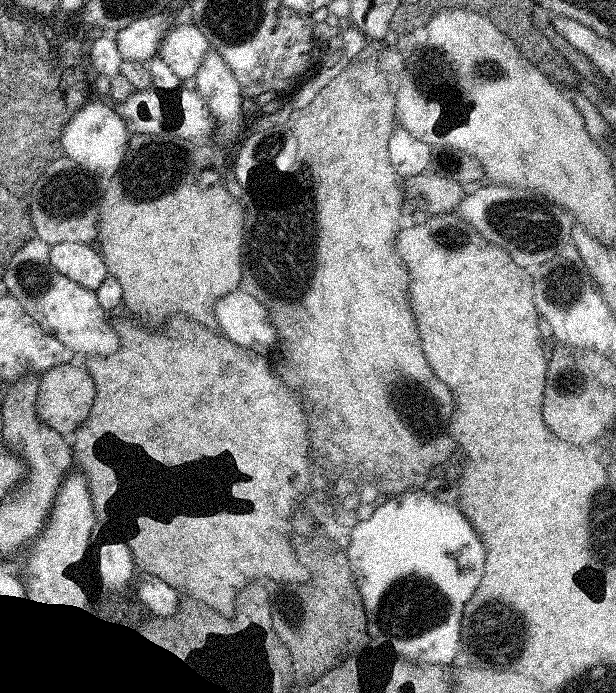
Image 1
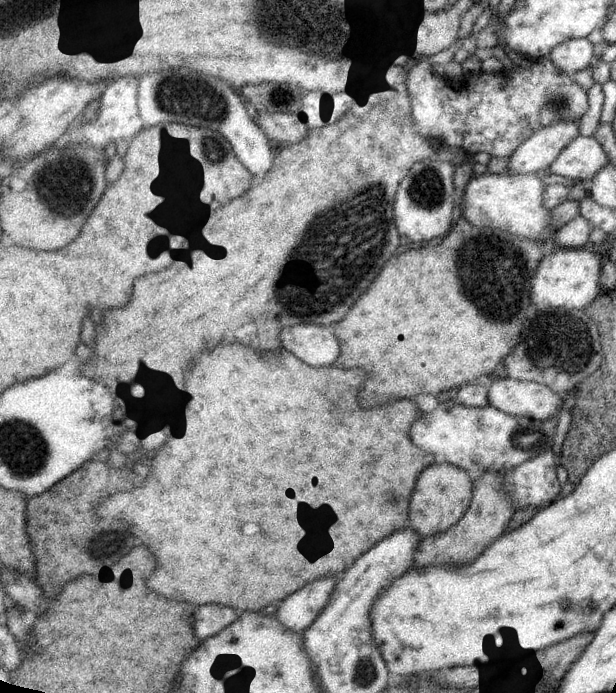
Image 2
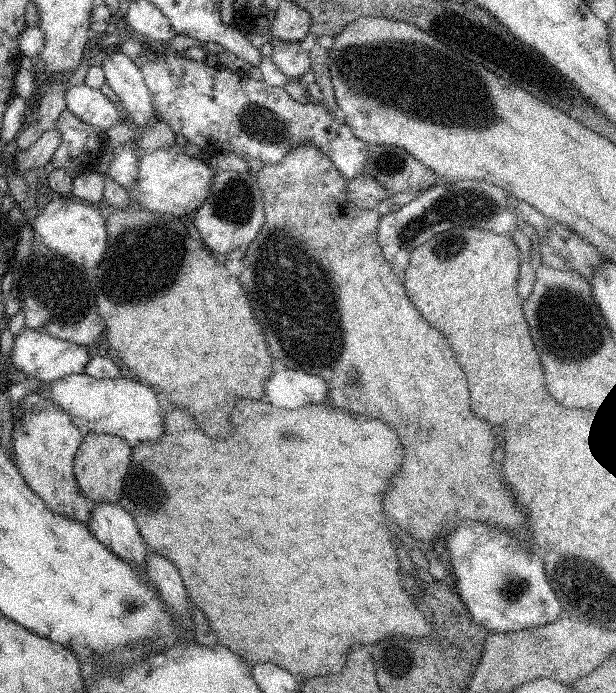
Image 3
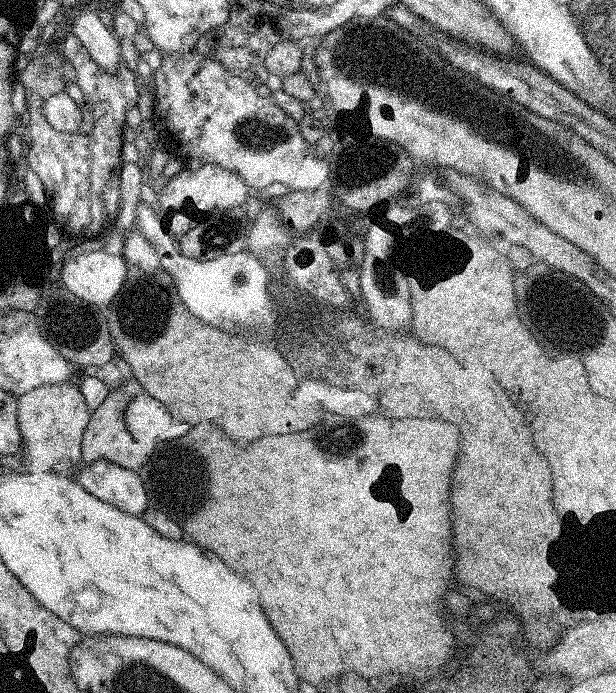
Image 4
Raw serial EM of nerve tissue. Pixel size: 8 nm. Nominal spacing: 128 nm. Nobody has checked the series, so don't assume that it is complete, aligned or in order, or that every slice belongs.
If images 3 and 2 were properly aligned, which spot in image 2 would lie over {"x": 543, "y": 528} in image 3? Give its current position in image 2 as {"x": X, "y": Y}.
{"x": 11, "y": 372}

